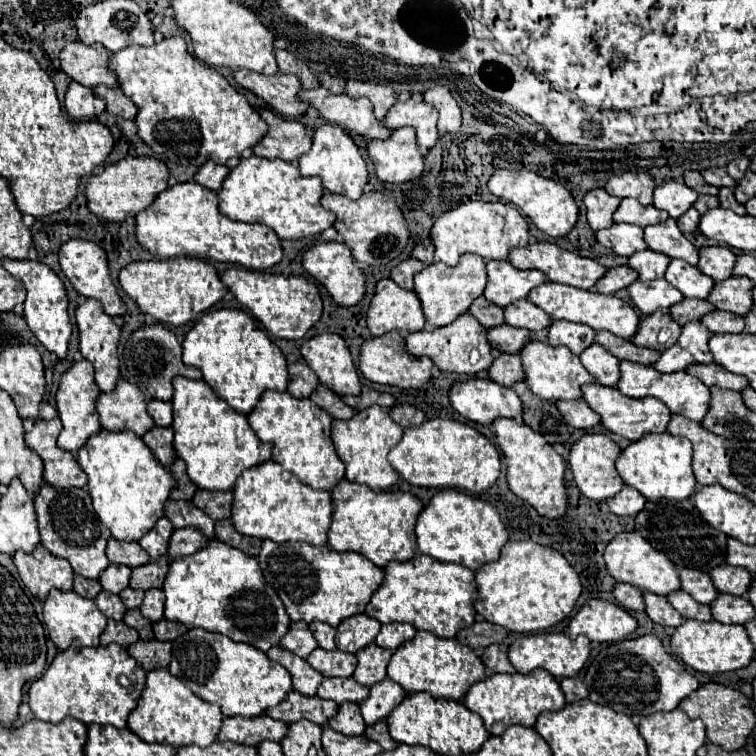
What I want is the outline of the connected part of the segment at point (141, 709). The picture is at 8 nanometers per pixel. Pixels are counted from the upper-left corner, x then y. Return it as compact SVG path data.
M153 670L147 672L145 690L137 702L137 708L129 716L127 726L145 742L159 742L179 748L187 744L209 746L217 738L221 720L223 714L219 706L197 698L181 680L169 674L169 670Z

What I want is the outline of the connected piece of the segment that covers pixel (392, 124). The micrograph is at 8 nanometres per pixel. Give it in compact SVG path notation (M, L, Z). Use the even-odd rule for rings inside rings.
M415 100L397 102L383 120L383 124L389 130L401 126L413 126L417 132L417 146L421 150L429 150L437 142L439 134L435 122L437 122L437 110L425 102L415 102Z

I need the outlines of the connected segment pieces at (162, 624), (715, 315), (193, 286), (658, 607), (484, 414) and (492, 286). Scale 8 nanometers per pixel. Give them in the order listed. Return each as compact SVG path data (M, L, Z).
M163 618L159 622L153 622L153 632L155 632L157 640L175 640L183 632L187 632L187 626L181 622L173 622L173 620Z
M713 310L709 314L705 314L705 318L701 318L701 322L713 332L713 334L739 334L745 328L743 316L731 314L731 312L721 312L721 310Z
M195 258L131 262L129 266L121 268L119 284L143 314L149 314L155 320L169 326L183 326L187 322L197 320L207 308L217 304L227 292L215 268Z
M643 592L643 598L645 598L645 612L653 622L669 628L677 628L683 622L683 616L677 614L677 610L673 610L673 606L667 602L665 596Z
M469 378L449 390L451 406L467 420L491 424L495 418L519 418L523 412L519 396L489 378Z
M491 260L487 262L487 286L483 296L505 308L507 304L527 298L529 290L543 284L547 278L539 270L517 270L507 260Z

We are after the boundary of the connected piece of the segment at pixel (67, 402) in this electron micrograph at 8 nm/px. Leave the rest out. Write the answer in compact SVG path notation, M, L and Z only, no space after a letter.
M79 360L79 362L73 362L63 374L61 374L61 382L59 382L59 388L57 388L57 394L55 394L55 406L57 406L57 414L63 422L63 430L57 438L57 446L61 446L63 450L69 450L69 452L75 452L79 450L85 440L99 432L101 430L101 424L99 424L99 416L95 412L95 400L99 396L99 388L93 380L93 366L87 362L87 360Z

